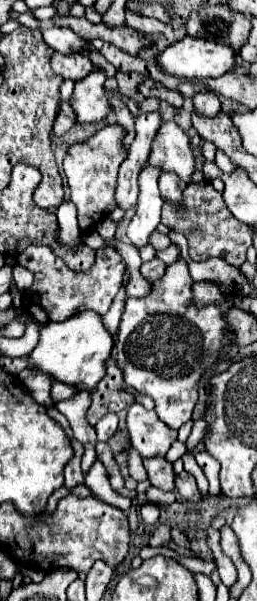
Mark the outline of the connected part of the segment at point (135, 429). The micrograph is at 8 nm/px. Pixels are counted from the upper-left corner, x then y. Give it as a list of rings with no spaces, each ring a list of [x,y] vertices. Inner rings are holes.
[[[133,403],[127,413],[127,431],[131,445],[141,457],[165,457],[171,443],[177,439],[177,431],[169,429],[155,411],[143,409],[143,405]]]

